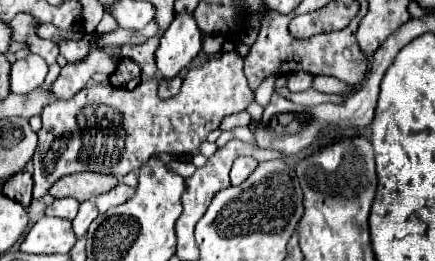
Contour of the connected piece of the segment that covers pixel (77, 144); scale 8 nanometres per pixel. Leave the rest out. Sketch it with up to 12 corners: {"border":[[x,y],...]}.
{"border":[[236,50],[180,92],[94,84],[42,112],[34,200],[66,174],[122,180],[198,154],[254,92]]}

